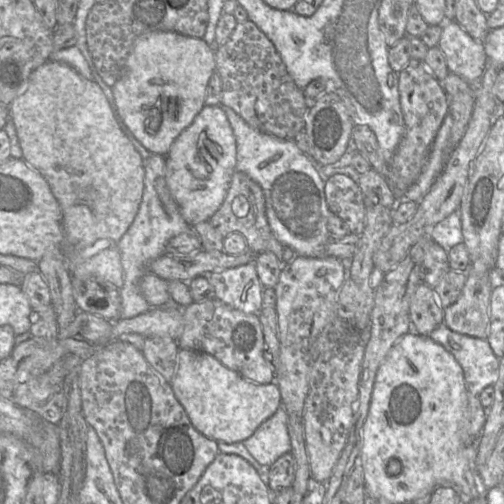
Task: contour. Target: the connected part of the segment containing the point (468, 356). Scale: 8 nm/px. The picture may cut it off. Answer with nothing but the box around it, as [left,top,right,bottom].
[429,323,500,396]

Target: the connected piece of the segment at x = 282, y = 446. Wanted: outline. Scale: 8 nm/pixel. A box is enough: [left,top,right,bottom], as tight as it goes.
[242,404,291,467]

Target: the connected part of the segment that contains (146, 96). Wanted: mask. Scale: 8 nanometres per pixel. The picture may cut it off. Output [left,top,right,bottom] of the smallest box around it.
[111,31,215,156]

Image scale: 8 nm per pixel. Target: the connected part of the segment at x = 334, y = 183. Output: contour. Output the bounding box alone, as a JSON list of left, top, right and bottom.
[324,174,365,236]

